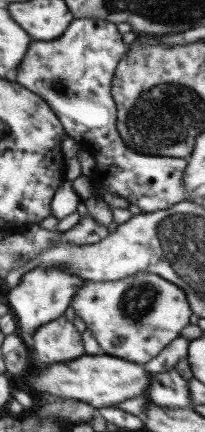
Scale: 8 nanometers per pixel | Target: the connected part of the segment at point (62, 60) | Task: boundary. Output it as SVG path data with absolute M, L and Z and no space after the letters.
M74 19L74 21L70 22L70 27L66 29L66 33L64 33L62 37L58 37L58 39L54 39L54 41L34 41L34 43L30 45L30 49L28 49L28 53L26 53L26 57L24 57L22 65L20 65L20 69L18 69L18 73L16 73L16 75L18 75L18 77L16 77L16 81L18 81L20 85L24 85L26 89L30 89L30 91L34 91L36 95L42 97L46 104L54 110L56 118L60 121L60 124L63 125L64 133L76 140L83 150L93 156L96 161L96 168L94 171L95 177L92 178L91 183L97 188L97 191L99 188L106 189L108 193L112 193L112 195L120 195L120 197L127 199L130 204L138 205L142 212L154 212L162 209L168 209L171 205L188 199L188 193L186 193L186 189L184 189L184 186L181 183L182 175L188 161L187 158L142 155L141 153L129 149L125 145L125 142L121 139L121 136L117 131L117 108L116 102L111 94L111 87L116 66L118 65L118 62L124 58L124 54L126 54L127 50L127 45L122 40L122 33L120 33L114 22L106 20L96 21L96 19Z

